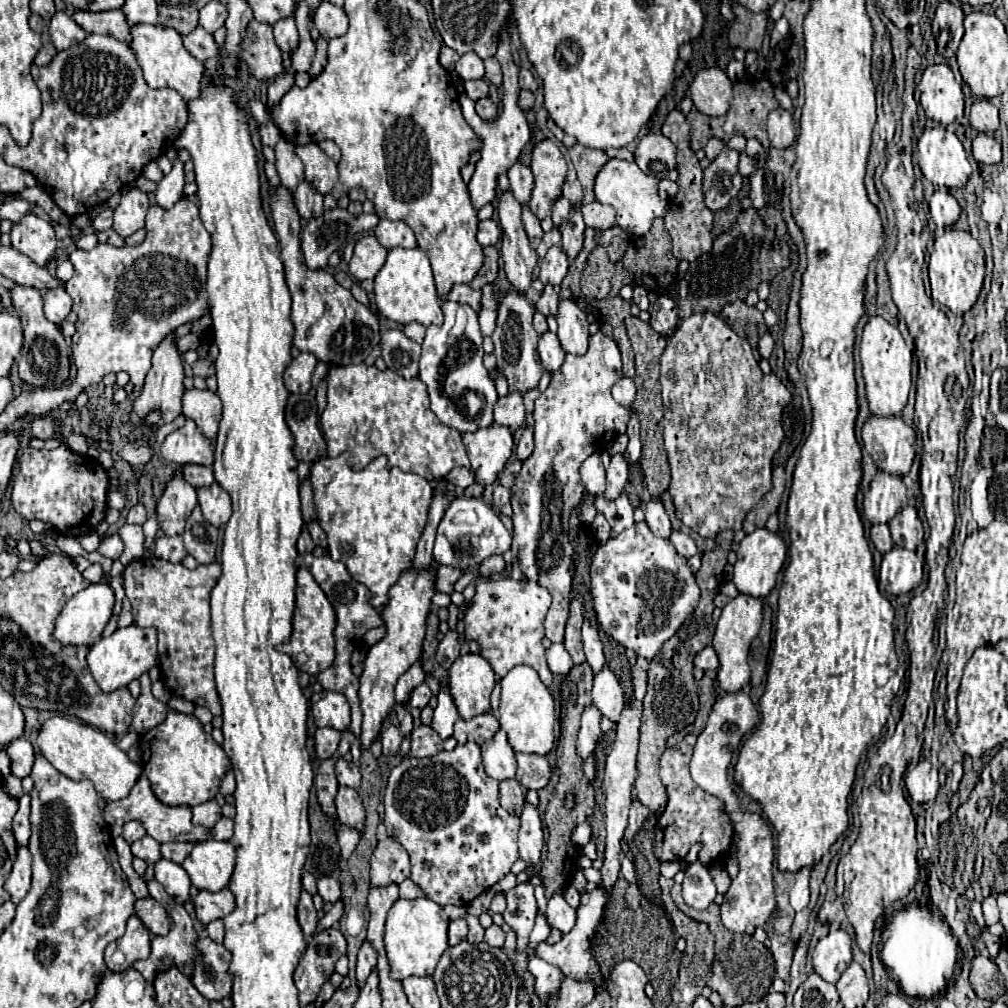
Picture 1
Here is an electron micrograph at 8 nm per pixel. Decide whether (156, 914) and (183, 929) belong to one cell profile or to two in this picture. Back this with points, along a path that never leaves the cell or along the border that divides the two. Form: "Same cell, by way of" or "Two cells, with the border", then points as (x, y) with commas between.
Two cells, with the border (149, 896), (167, 908), (172, 923), (168, 935), (151, 937)

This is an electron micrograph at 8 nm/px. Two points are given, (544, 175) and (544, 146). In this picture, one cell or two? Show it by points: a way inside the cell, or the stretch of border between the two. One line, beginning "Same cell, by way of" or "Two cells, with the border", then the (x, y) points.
Same cell, by way of (540, 161)

